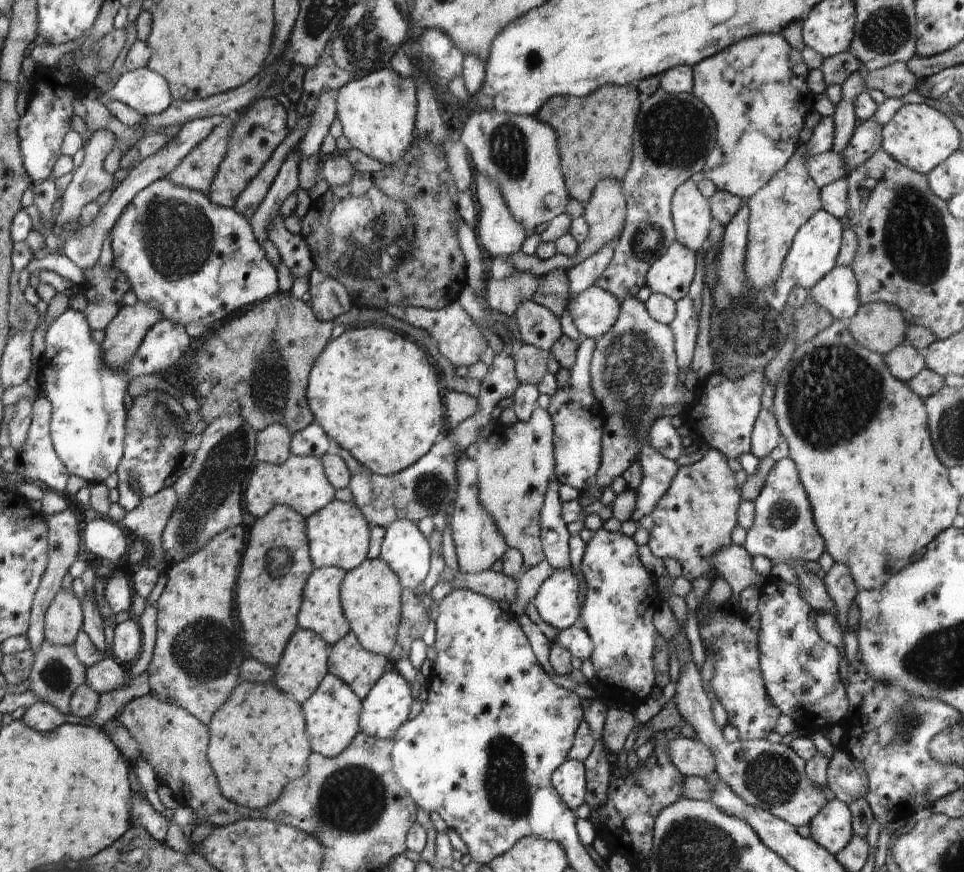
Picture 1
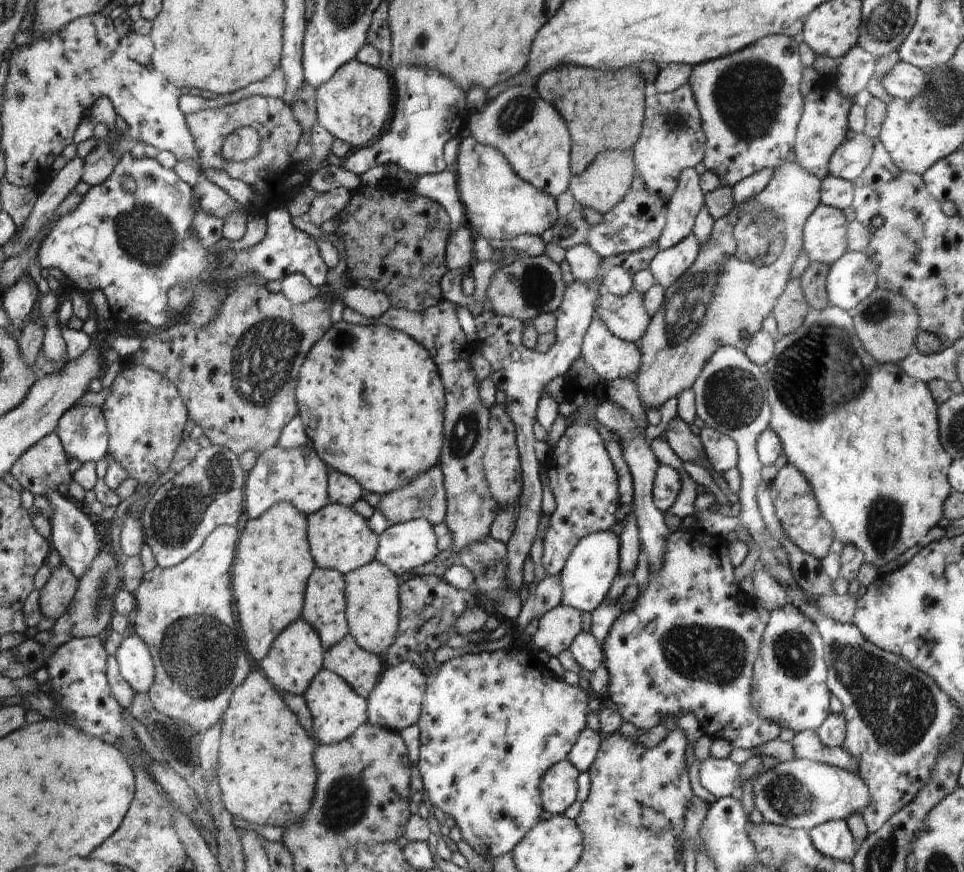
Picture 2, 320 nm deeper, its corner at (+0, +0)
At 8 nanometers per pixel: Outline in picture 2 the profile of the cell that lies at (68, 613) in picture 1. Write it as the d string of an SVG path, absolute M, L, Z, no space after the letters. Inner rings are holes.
M66 562L62 563L41 590L41 605L46 617L59 619L64 616L77 597L80 579Z

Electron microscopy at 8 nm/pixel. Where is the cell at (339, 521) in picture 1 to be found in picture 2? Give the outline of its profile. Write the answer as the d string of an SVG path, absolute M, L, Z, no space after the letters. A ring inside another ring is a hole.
M329 502L322 510L308 515L308 542L310 542L310 552L323 569L334 569L344 575L358 570L365 564L371 563L374 556L378 554L378 536L371 528L370 520L360 516L353 507L341 505L340 503Z

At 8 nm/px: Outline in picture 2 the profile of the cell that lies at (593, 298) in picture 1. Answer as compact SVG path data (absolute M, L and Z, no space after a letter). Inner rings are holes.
M634 288L627 295L621 297L608 292L600 296L599 315L614 336L620 337L623 341L638 344L646 334L647 328L651 324L651 314L643 303L643 296L644 293L638 292Z

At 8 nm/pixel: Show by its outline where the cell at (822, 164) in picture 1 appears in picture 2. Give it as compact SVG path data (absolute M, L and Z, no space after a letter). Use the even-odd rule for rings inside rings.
M863 132L842 142L830 157L829 174L856 182L868 166L874 143Z

